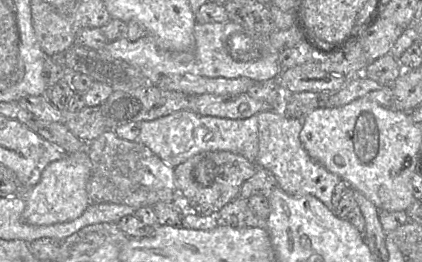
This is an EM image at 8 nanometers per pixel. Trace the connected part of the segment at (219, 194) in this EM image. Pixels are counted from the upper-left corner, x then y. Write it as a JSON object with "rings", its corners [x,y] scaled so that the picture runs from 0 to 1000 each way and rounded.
{"rings":[[[479,580],[412,637],[415,721],[436,752],[441,802],[476,821],[512,821],[528,786],[564,752],[576,698],[611,641],[607,622],[550,580]]]}

